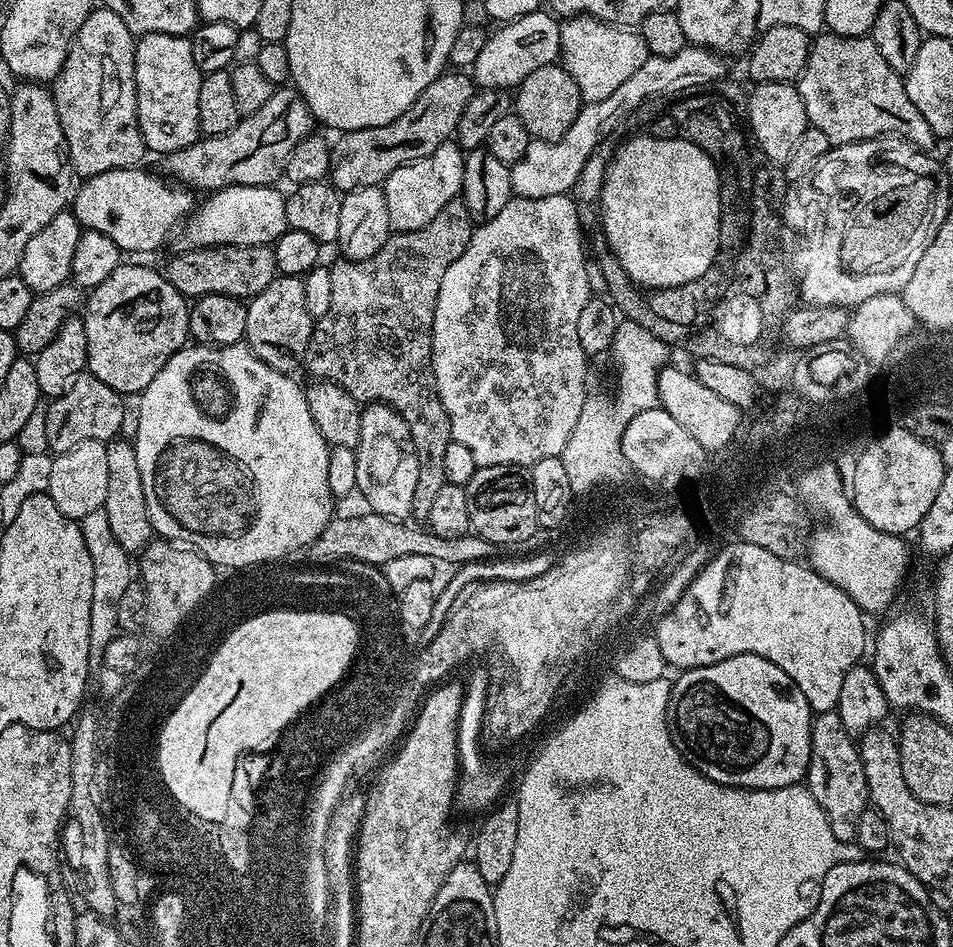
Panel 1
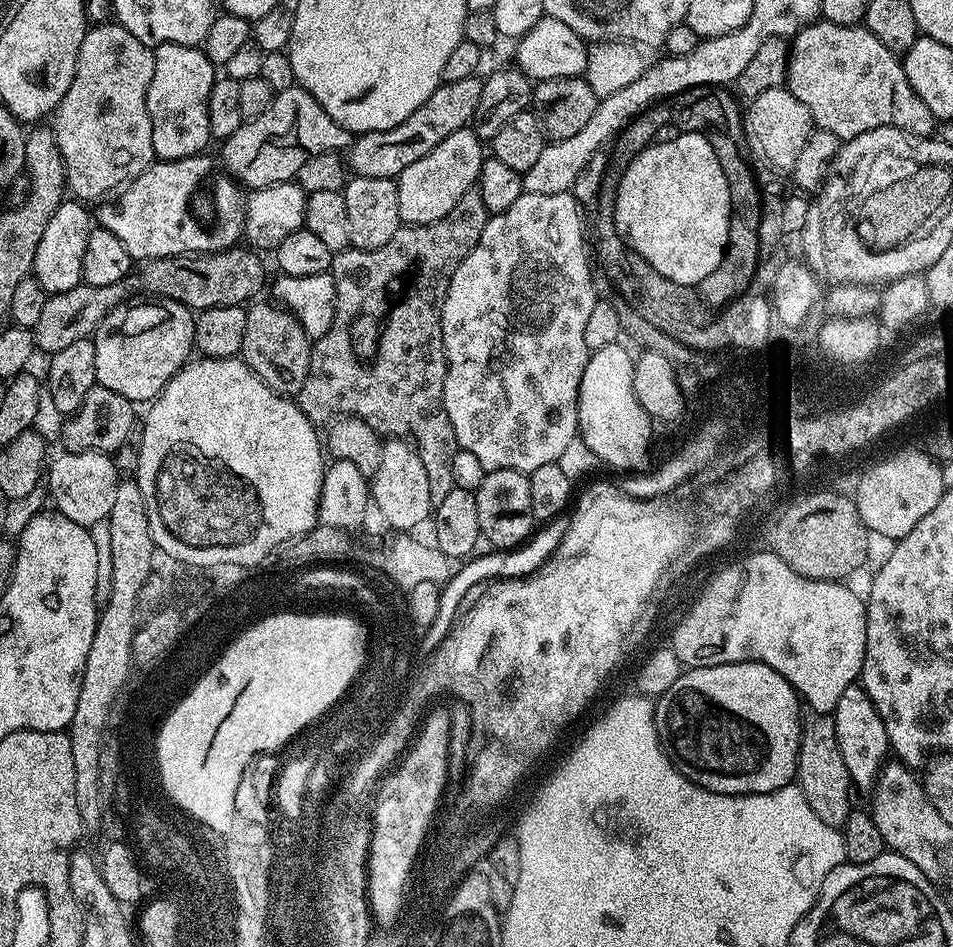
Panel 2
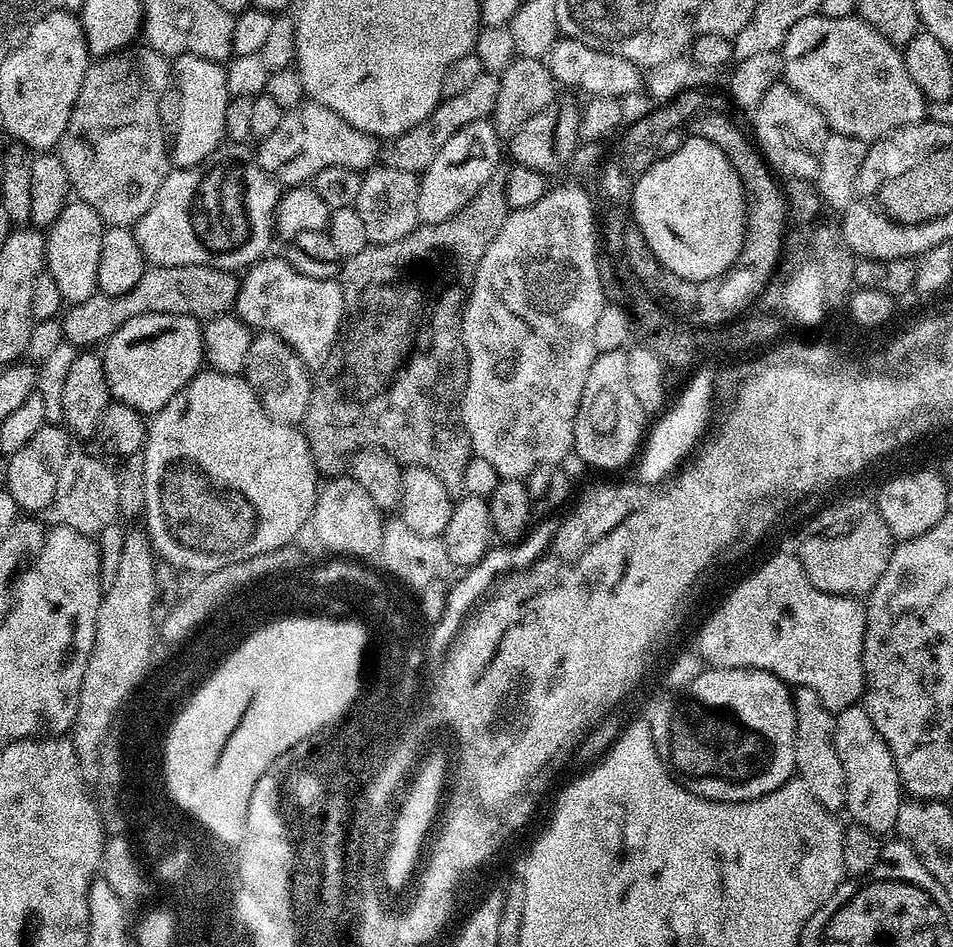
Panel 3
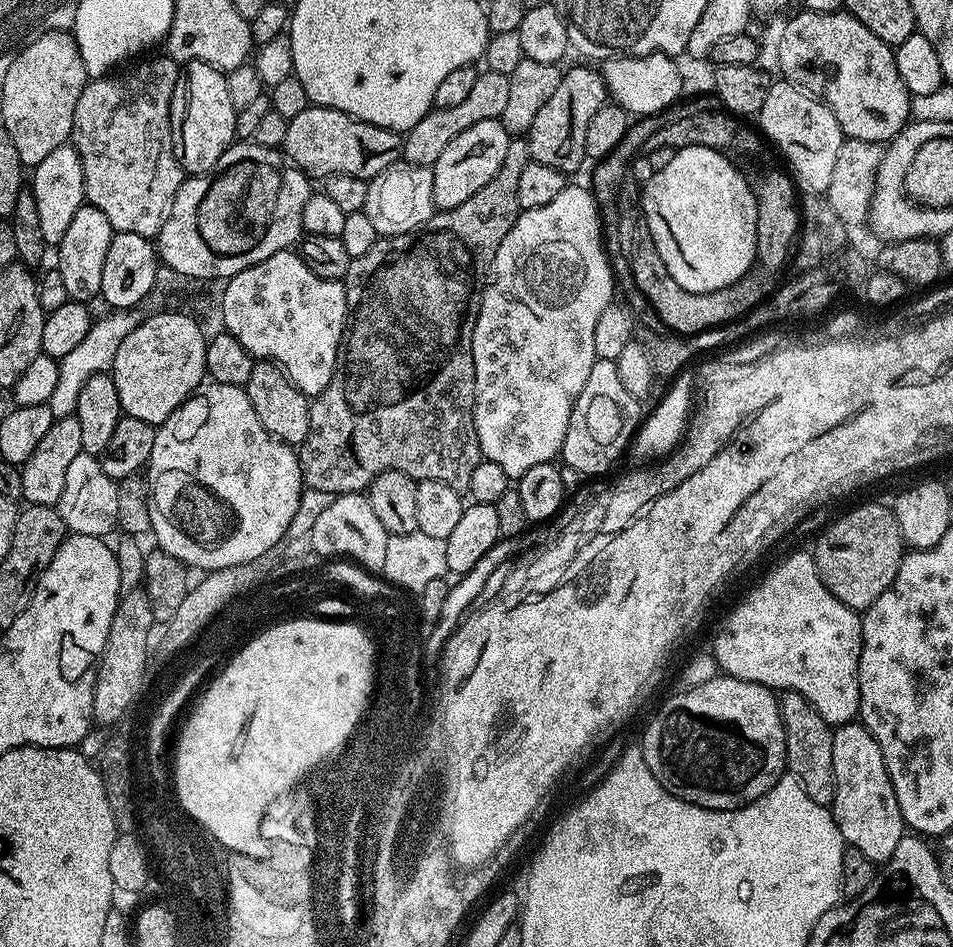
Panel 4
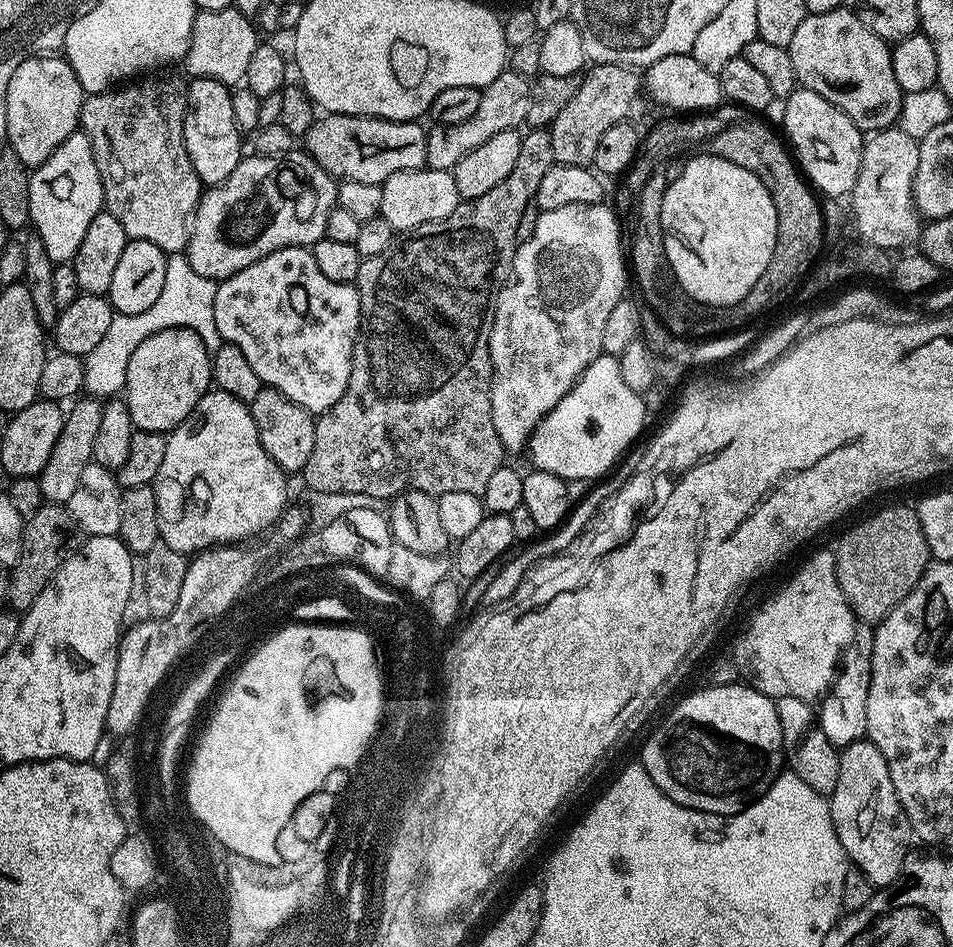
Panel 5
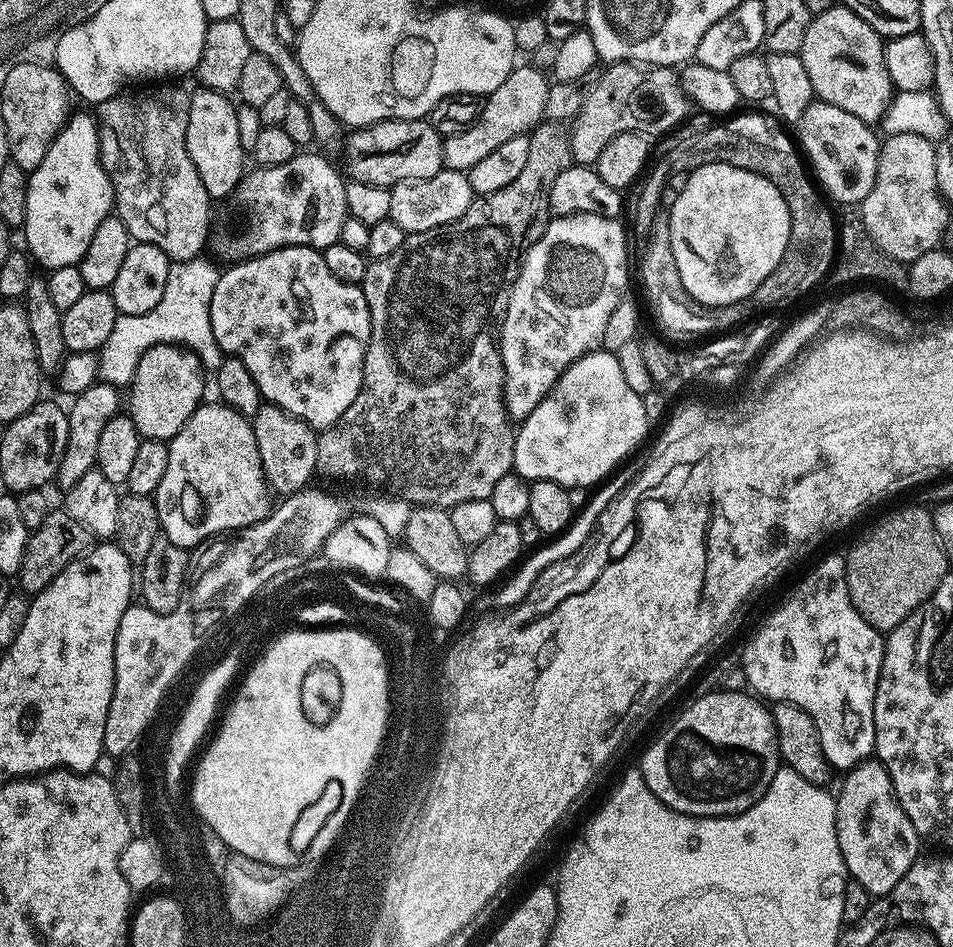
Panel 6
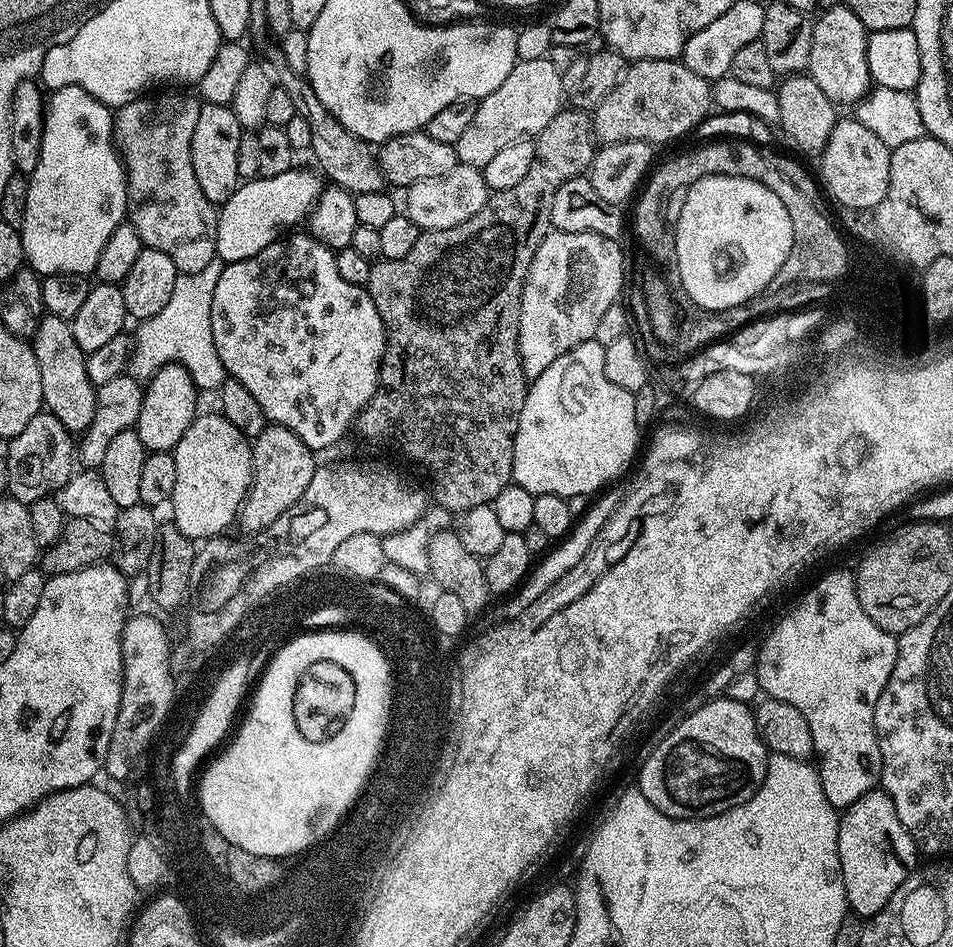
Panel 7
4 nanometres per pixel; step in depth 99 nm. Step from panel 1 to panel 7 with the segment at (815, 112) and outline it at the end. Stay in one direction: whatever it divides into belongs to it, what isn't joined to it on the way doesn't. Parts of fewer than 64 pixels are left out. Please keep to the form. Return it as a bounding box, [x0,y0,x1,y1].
[806,6,873,106]

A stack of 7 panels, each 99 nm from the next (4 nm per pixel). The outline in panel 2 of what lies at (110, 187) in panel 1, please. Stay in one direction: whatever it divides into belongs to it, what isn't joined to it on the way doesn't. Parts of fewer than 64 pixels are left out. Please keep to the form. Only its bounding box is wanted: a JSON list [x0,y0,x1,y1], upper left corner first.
[99,154,246,262]

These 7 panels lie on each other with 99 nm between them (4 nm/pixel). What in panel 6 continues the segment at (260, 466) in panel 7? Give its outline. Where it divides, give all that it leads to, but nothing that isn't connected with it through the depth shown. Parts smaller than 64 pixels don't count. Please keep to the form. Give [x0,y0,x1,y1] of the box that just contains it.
[250,403,317,497]

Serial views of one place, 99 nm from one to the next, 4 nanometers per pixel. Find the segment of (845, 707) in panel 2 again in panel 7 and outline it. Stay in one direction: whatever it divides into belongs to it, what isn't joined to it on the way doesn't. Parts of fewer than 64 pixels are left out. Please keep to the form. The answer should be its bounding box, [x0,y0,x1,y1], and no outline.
[838,790,917,918]

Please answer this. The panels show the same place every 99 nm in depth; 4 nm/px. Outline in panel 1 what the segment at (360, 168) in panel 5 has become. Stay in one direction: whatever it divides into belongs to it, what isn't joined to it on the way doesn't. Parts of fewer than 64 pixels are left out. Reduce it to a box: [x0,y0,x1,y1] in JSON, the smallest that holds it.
[159,86,314,190]

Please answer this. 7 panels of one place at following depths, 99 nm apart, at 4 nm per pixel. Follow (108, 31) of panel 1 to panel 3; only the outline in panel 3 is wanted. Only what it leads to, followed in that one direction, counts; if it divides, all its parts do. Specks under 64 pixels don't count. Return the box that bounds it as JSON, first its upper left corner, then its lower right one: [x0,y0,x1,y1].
[58,46,170,226]

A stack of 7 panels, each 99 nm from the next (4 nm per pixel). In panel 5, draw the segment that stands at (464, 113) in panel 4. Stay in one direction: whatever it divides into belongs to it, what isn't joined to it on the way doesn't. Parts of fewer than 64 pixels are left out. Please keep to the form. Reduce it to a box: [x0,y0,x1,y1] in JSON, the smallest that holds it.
[427,70,530,170]

